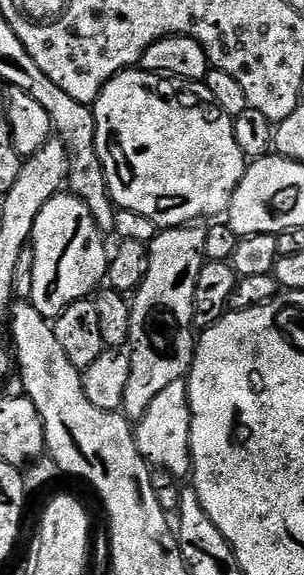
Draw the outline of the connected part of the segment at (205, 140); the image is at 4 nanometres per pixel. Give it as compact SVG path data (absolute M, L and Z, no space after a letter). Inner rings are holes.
M137 68L127 69L125 73L118 73L110 82L103 87L100 95L93 103L94 122L96 123L96 151L100 163L104 167L106 176L106 186L110 188L110 199L118 209L136 211L136 215L144 215L144 219L152 219L162 229L174 229L178 225L188 225L202 219L202 216L214 217L225 214L230 206L232 195L240 183L240 179L246 173L248 158L242 153L240 144L236 139L234 130L235 118L224 115L212 103L201 105L198 101L169 101L166 97L161 97L156 90L150 86L151 78L145 72Z

